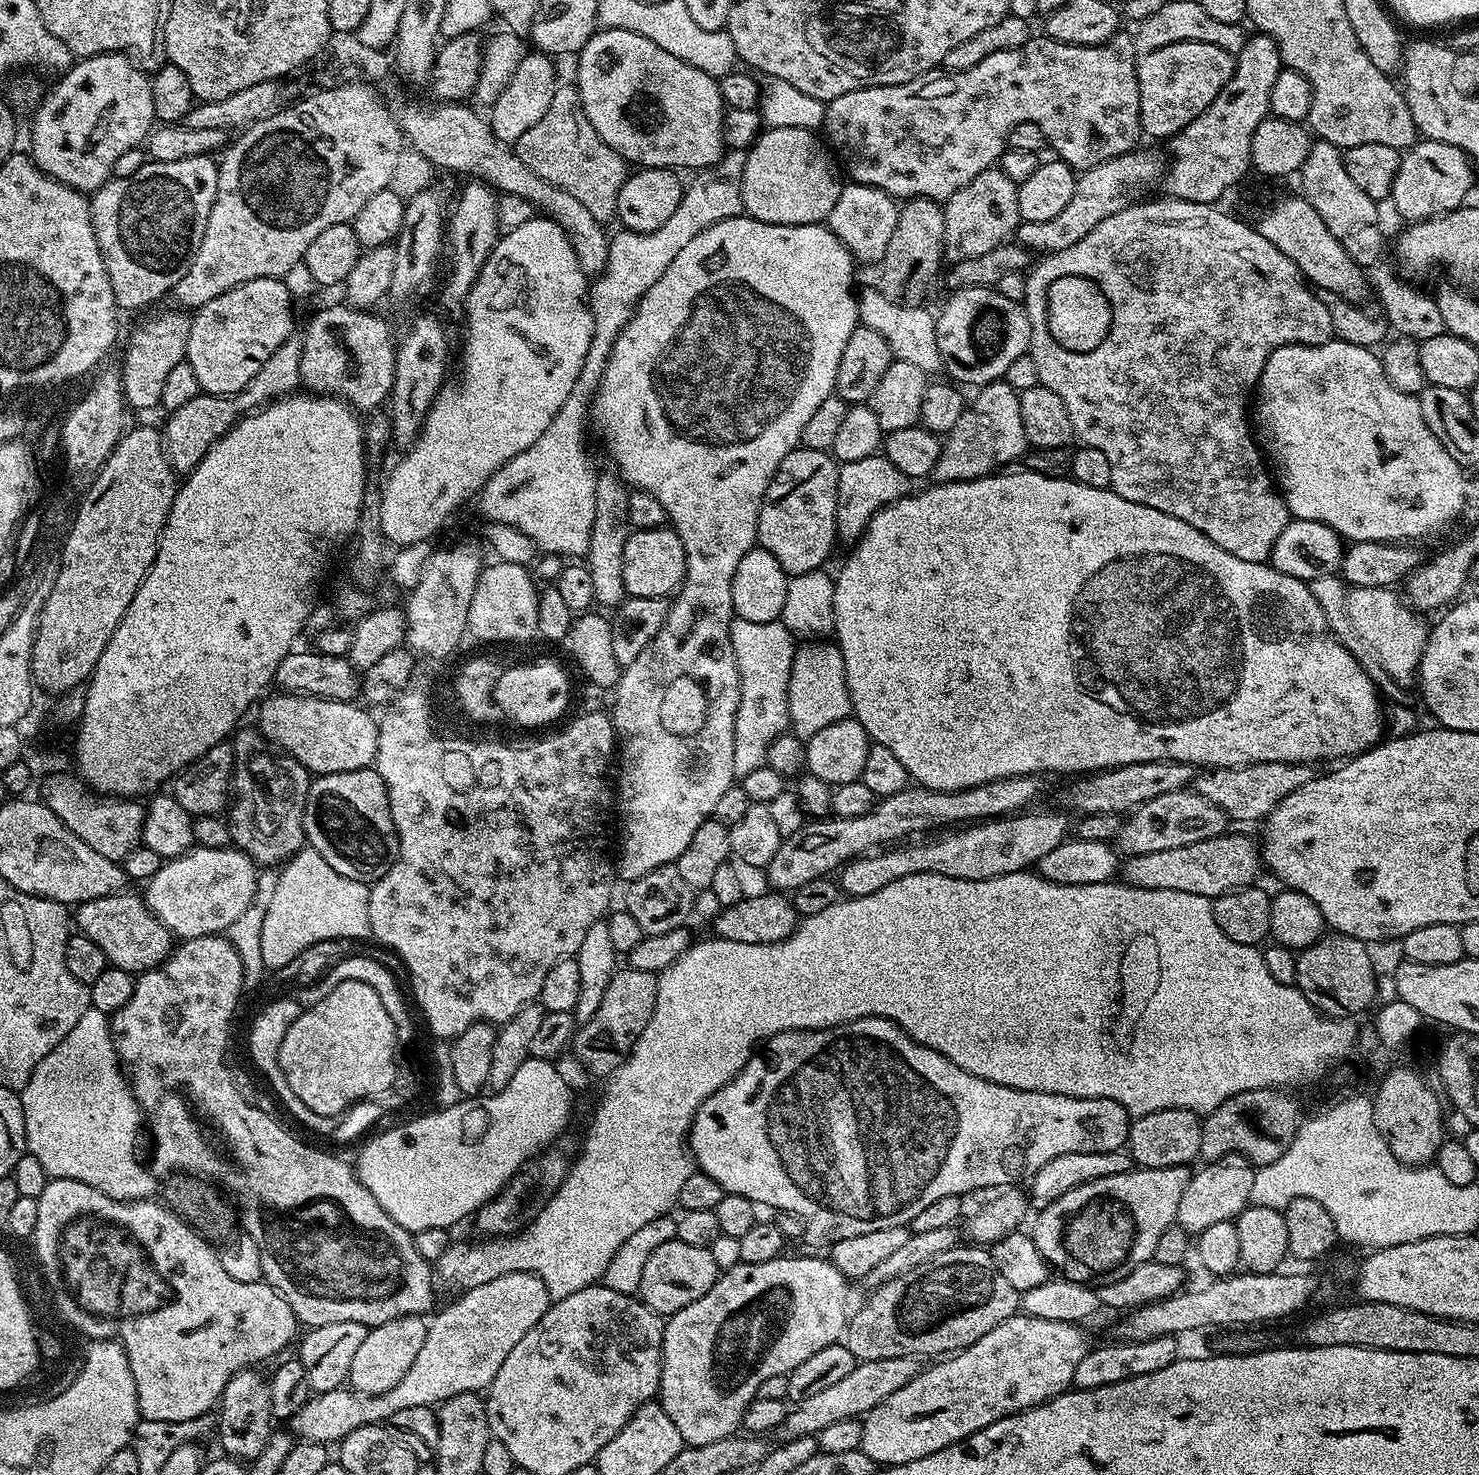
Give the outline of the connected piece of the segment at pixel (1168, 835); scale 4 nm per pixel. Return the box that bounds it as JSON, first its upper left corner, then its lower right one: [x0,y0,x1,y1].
[1114,790,1229,857]

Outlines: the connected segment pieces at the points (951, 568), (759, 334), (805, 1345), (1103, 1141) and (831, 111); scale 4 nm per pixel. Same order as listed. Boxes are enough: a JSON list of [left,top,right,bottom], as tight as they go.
[[834,470,1386,792],[590,214,858,882],[658,1254,850,1446],[688,1016,1130,1246],[822,30,1142,202]]

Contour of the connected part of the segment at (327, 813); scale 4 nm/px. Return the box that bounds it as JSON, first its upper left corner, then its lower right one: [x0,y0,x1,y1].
[304,767,398,886]

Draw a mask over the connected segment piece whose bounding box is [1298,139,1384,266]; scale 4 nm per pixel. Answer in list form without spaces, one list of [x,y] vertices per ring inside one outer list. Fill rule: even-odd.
[[[1317,139],[1312,145],[1312,149],[1306,154],[1306,162],[1300,168],[1298,181],[1304,189],[1302,195],[1305,200],[1318,210],[1318,215],[1322,222],[1326,222],[1326,230],[1342,242],[1346,254],[1354,263],[1361,266],[1371,266],[1381,259],[1380,251],[1384,248],[1384,236],[1380,233],[1380,228],[1376,225],[1376,219],[1379,218],[1380,212],[1377,201],[1366,194],[1350,178],[1350,174],[1344,165],[1344,152],[1334,147],[1330,142]]]

